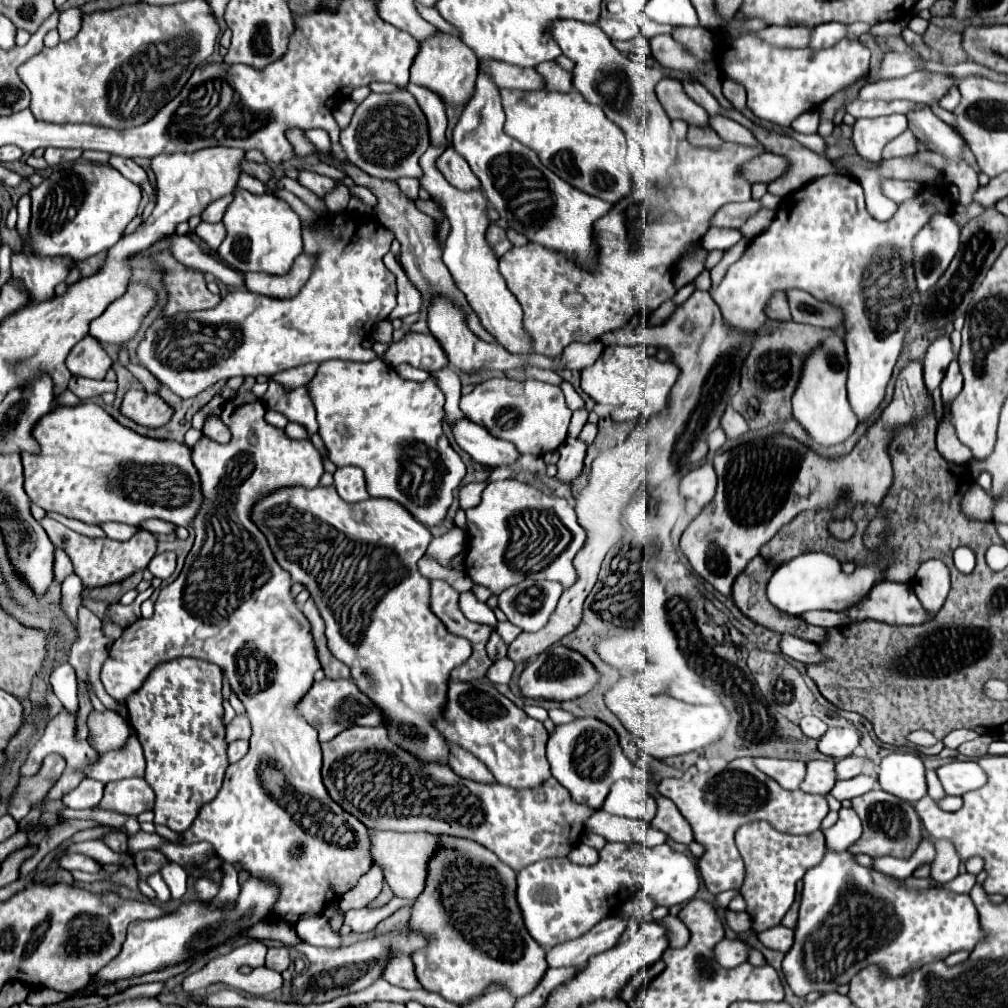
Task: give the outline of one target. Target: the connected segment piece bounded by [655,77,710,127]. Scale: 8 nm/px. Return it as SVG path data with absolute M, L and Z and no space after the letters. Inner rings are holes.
M660 79L655 87L655 93L670 119L682 119L694 127L710 127L708 113L684 93L682 83L678 79Z

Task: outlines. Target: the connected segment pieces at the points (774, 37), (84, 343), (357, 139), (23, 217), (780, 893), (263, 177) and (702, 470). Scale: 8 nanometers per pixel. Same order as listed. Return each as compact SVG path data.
M772 25L772 27L758 31L758 35L776 47L808 47L810 31L812 29L804 29L804 25L796 25L796 27Z
M84 337L74 345L66 359L66 367L72 375L88 377L88 379L104 379L108 369L112 367L112 359L102 349L100 343L96 343L92 337Z
M398 89L392 93L370 93L352 115L346 129L340 131L340 145L346 151L348 161L378 179L396 181L400 177L422 177L420 155L428 149L428 123L418 107L416 99L406 91Z
M22 195L20 201L16 203L16 209L18 209L18 233L24 237L30 223L30 197Z
M752 821L738 829L736 845L746 865L746 879L740 893L748 905L748 913L752 917L752 929L760 933L780 925L782 917L794 903L796 881L800 881L804 873L824 857L826 847L822 831L810 835L788 835L776 831L766 821Z
M242 159L240 171L242 173L248 173L248 175L252 175L256 179L260 179L262 183L268 183L272 179L272 171L270 171L270 167L266 163L250 163L250 161Z
M710 463L700 465L698 469L688 471L680 479L680 493L682 497L694 501L698 507L704 507L712 501L716 491L716 473Z

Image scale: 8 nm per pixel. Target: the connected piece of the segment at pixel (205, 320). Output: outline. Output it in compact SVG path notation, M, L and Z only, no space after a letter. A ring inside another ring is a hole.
M338 213L330 215L330 227L304 227L304 253L314 255L316 263L310 279L304 283L294 299L270 299L250 291L228 293L214 309L178 313L174 317L160 317L148 329L146 339L138 345L138 359L158 381L172 389L182 399L196 397L218 381L228 381L236 375L274 375L306 363L322 363L328 359L372 361L376 353L362 349L362 339L370 329L386 319L396 307L396 281L382 261L390 251L394 233L376 223L368 213Z

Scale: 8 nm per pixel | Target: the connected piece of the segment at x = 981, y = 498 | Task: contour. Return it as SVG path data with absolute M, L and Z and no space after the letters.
M972 485L972 489L966 493L962 501L962 509L974 519L990 521L992 519L992 497L980 485Z

